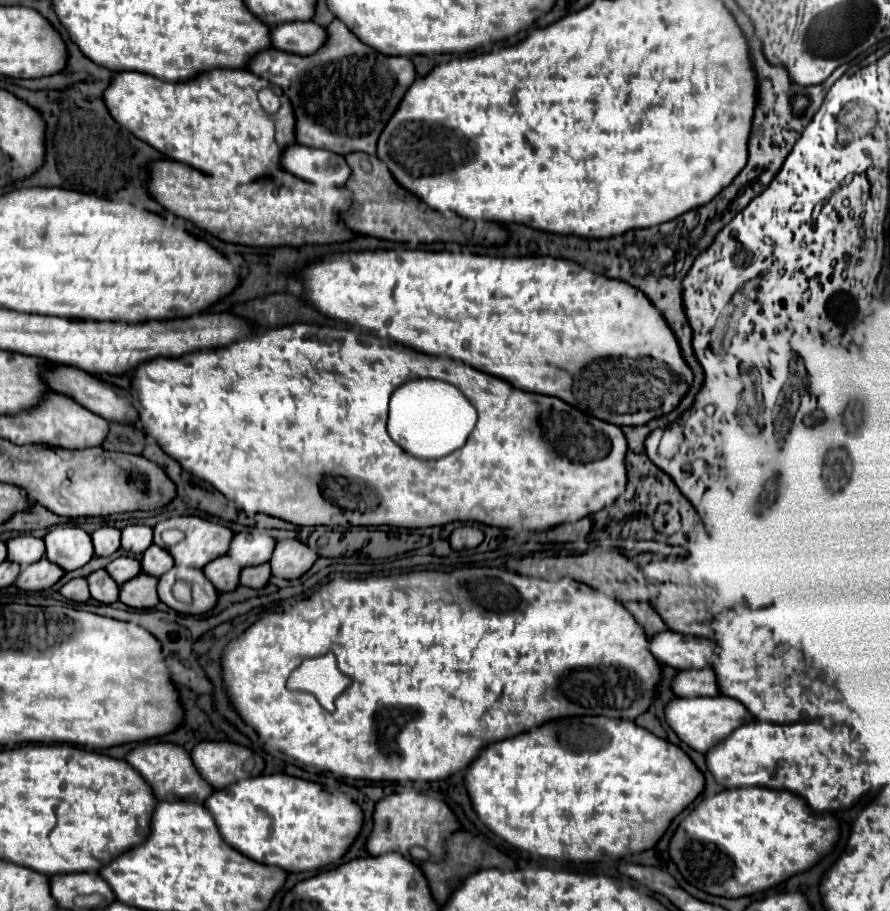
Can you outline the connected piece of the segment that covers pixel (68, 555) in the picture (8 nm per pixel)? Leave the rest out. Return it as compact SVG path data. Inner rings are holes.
M54 526L54 530L44 536L44 542L48 560L66 572L82 568L94 556L90 534L76 526Z

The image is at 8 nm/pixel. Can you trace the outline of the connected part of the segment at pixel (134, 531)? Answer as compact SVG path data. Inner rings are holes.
M132 524L122 530L122 548L126 552L142 554L150 544L152 544L152 528Z

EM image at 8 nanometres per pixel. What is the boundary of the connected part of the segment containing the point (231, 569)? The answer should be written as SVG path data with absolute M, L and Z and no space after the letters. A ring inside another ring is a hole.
M220 556L212 560L210 564L204 566L206 578L214 584L218 592L230 592L238 586L238 576L240 576L240 566L234 564L228 556Z

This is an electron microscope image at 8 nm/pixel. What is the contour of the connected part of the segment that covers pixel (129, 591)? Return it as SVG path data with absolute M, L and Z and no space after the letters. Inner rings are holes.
M140 572L138 576L134 576L134 580L128 580L126 584L120 586L120 602L138 610L154 608L158 604L156 584L158 578Z

